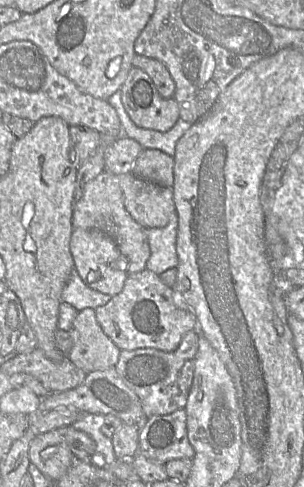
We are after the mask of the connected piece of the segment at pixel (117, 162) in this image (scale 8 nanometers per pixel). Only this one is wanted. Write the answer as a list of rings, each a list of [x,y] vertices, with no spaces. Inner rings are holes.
[[[129,137],[114,141],[105,152],[105,171],[115,175],[133,172],[134,164],[145,149]]]

